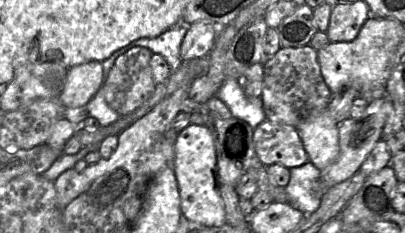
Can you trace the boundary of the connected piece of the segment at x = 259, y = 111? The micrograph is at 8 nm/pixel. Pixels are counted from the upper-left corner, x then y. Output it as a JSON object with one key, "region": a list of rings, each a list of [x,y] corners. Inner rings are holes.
{"region":[[[226,78],[216,96],[228,106],[233,117],[249,123],[252,128],[266,119],[261,97],[247,97],[238,79]]]}

